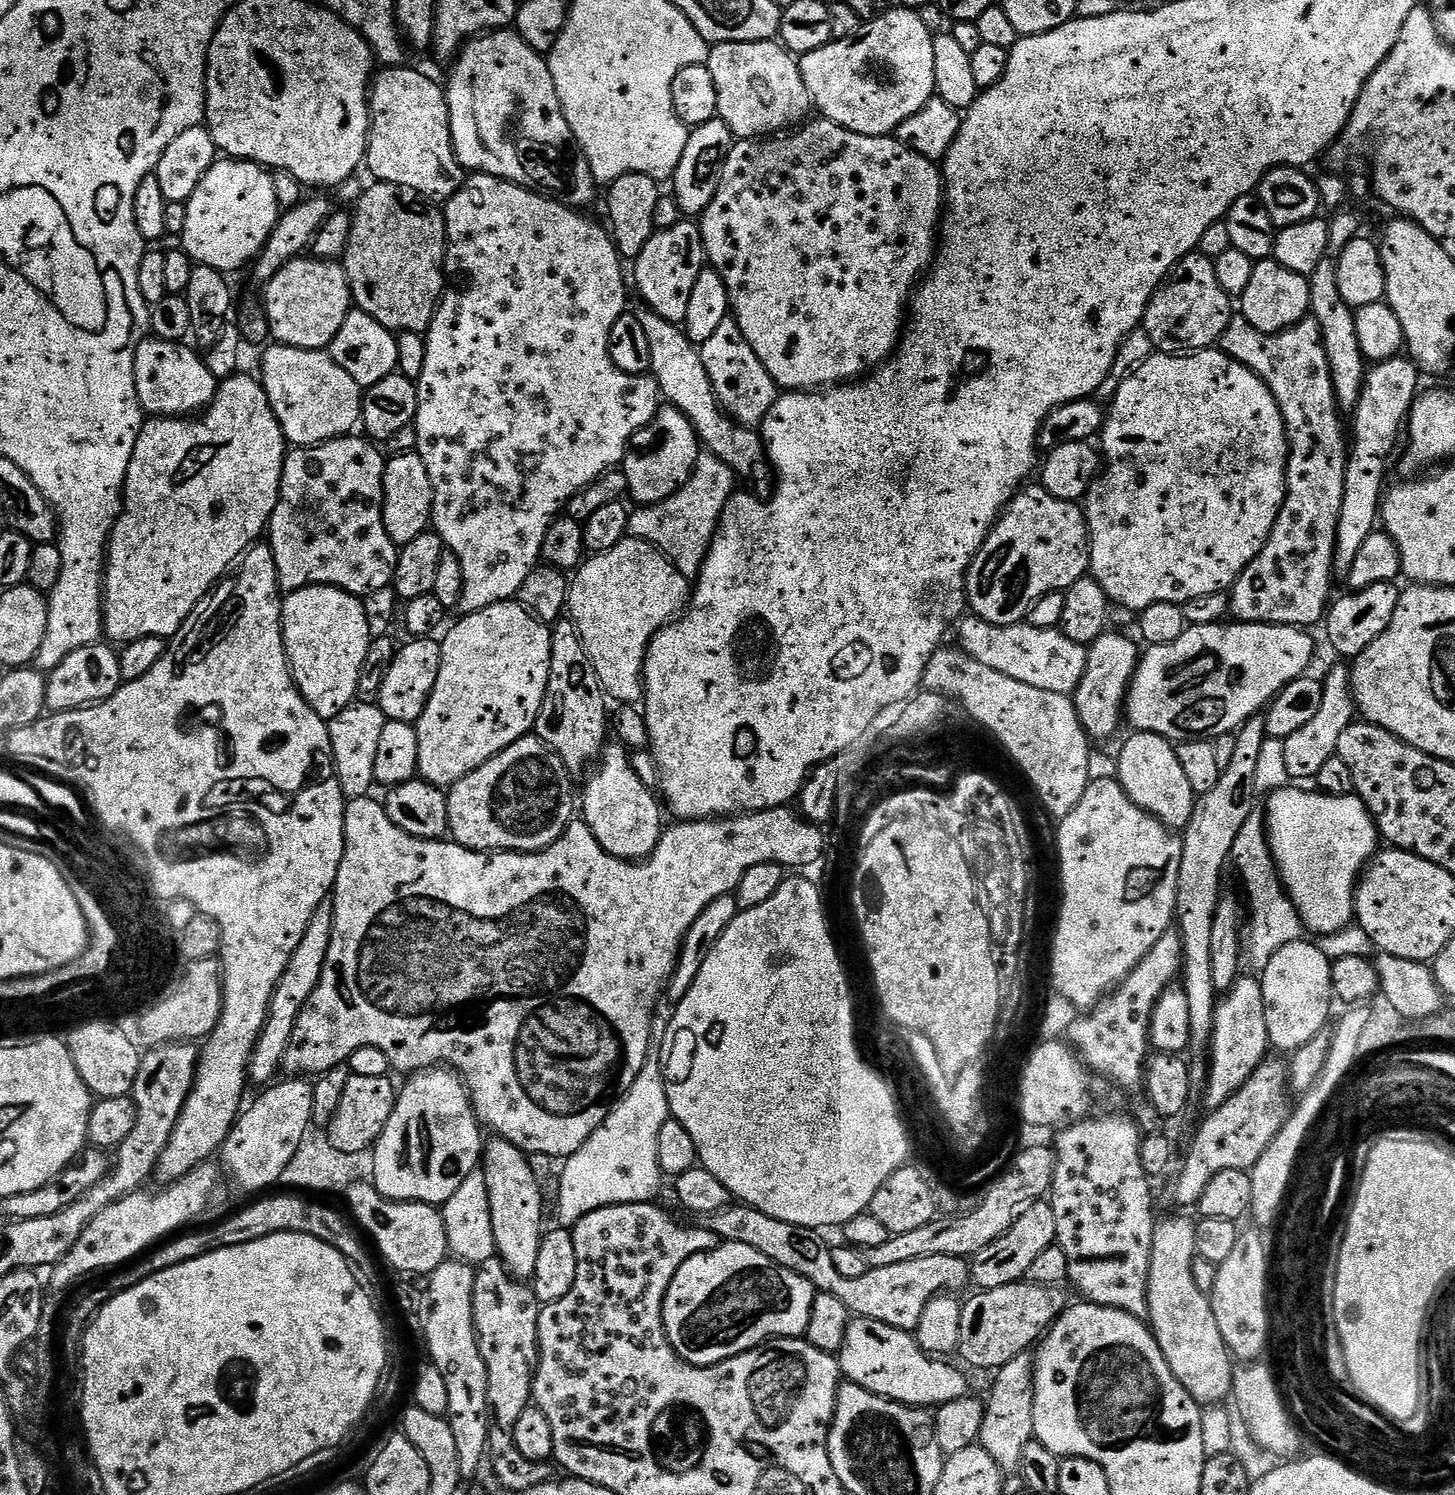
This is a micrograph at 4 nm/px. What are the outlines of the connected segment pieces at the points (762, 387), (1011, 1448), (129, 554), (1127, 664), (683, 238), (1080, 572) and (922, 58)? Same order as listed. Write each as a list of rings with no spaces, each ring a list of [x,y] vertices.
[[[735,317],[722,320],[714,335],[700,346],[700,357],[703,366],[714,386],[715,396],[720,407],[741,427],[759,427],[774,402],[780,395],[780,389],[773,376],[765,368],[765,364],[755,354],[753,347],[746,341]]]
[[[1027,1351],[1006,1362],[996,1373],[992,1384],[992,1394],[986,1398],[984,1421],[978,1441],[980,1447],[992,1455],[994,1462],[1005,1474],[1012,1474],[1022,1462],[1022,1450],[1035,1437],[1034,1430],[1034,1388],[1033,1357]]]
[[[237,374],[228,380],[219,381],[216,397],[195,418],[177,418],[175,416],[157,416],[145,419],[134,446],[134,454],[130,458],[130,466],[124,483],[124,506],[120,517],[114,521],[112,535],[108,538],[108,550],[104,566],[104,631],[109,641],[117,640],[123,646],[138,638],[162,636],[175,637],[191,612],[201,607],[202,601],[215,589],[221,580],[229,575],[230,569],[243,557],[244,553],[265,535],[268,522],[280,501],[280,487],[284,473],[284,457],[286,441],[283,428],[270,402],[264,385],[254,375]]]
[[[1113,630],[1105,631],[1103,636],[1099,636],[1093,644],[1087,645],[1087,653],[1088,653],[1088,661],[1085,663],[1085,673],[1082,675],[1081,684],[1077,686],[1076,691],[1074,693],[1074,701],[1077,710],[1077,716],[1080,719],[1081,725],[1084,727],[1088,736],[1091,737],[1093,741],[1097,740],[1108,740],[1112,735],[1115,734],[1116,731],[1120,728],[1120,720],[1122,724],[1122,717],[1126,712],[1126,701],[1128,699],[1128,687],[1132,685],[1132,676],[1136,672],[1136,666],[1140,662],[1140,657],[1142,655],[1141,649],[1138,647],[1136,649],[1137,641],[1133,639],[1131,640],[1128,636],[1123,636],[1120,632],[1112,632]]]
[[[681,218],[669,228],[661,228],[652,233],[650,242],[642,246],[642,254],[634,262],[636,268],[636,288],[654,314],[666,318],[671,324],[683,325],[686,309],[690,306],[690,294],[694,291],[694,281],[706,266],[704,243],[699,223]]]
[[[1028,486],[1013,496],[985,538],[984,545],[977,550],[976,557],[968,563],[964,577],[966,604],[973,617],[997,624],[998,627],[1010,627],[1027,617],[1034,602],[1051,592],[1064,592],[1074,582],[1081,580],[1089,568],[1088,522],[1084,519],[1083,507],[1070,500],[1054,498],[1054,494],[1045,488]]]
[[[896,8],[883,12],[878,18],[866,20],[861,23],[859,30],[854,34],[850,34],[850,38],[842,38],[841,40],[831,40],[826,46],[822,46],[818,50],[810,50],[805,56],[799,57],[800,73],[806,82],[806,90],[810,94],[815,111],[819,113],[823,119],[832,120],[838,126],[849,128],[851,132],[858,134],[866,134],[867,136],[892,136],[896,128],[906,122],[906,118],[910,118],[910,114],[918,114],[918,110],[922,110],[922,106],[926,106],[926,102],[930,102],[936,96],[936,79],[934,78],[934,33],[926,30],[926,26],[922,26],[922,18],[919,11],[911,8]]]

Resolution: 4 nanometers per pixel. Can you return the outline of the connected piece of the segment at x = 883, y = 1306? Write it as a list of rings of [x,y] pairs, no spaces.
[[[739,1202],[722,1209],[718,1214],[703,1217],[702,1227],[720,1237],[721,1241],[750,1246],[758,1250],[758,1254],[766,1254],[766,1258],[778,1266],[794,1270],[809,1280],[817,1292],[834,1294],[834,1298],[846,1302],[853,1317],[865,1316],[886,1322],[886,1326],[900,1328],[903,1332],[915,1333],[926,1306],[935,1296],[956,1290],[952,1288],[960,1288],[970,1280],[969,1261],[949,1256],[914,1258],[894,1266],[869,1268],[866,1274],[862,1274],[862,1278],[846,1278],[838,1274],[832,1261],[832,1248],[820,1237],[823,1235],[817,1229],[778,1222],[778,1218],[770,1218],[770,1214],[762,1214],[762,1210],[749,1208]]]

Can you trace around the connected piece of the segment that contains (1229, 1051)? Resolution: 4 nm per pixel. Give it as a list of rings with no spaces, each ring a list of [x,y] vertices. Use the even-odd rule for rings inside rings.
[[[1241,975],[1230,991],[1219,997],[1214,1018],[1214,1030],[1208,1060],[1208,1078],[1203,1089],[1204,1104],[1208,1110],[1220,1108],[1258,1070],[1258,1066],[1269,1055],[1266,1010],[1262,998],[1262,986],[1254,975]]]

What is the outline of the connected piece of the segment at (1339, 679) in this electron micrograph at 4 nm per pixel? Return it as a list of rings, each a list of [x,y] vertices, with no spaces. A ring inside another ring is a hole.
[[[1347,667],[1330,669],[1328,676],[1323,677],[1323,681],[1322,707],[1318,709],[1318,715],[1306,726],[1302,726],[1298,734],[1290,734],[1290,738],[1283,741],[1286,750],[1286,770],[1289,777],[1296,782],[1315,781],[1322,765],[1330,762],[1330,758],[1336,755],[1338,738],[1342,738],[1342,730],[1346,730],[1346,726],[1354,723],[1354,717],[1358,712],[1352,699],[1352,682]]]

